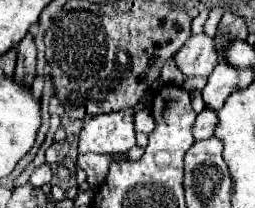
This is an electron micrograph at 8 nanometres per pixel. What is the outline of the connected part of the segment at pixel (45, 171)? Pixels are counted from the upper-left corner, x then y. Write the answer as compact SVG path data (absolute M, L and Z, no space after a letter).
M43 164L43 166L39 166L37 170L33 170L33 174L29 176L29 182L31 182L33 186L43 186L43 184L51 182L51 178L53 178L51 166L49 166L49 164Z

